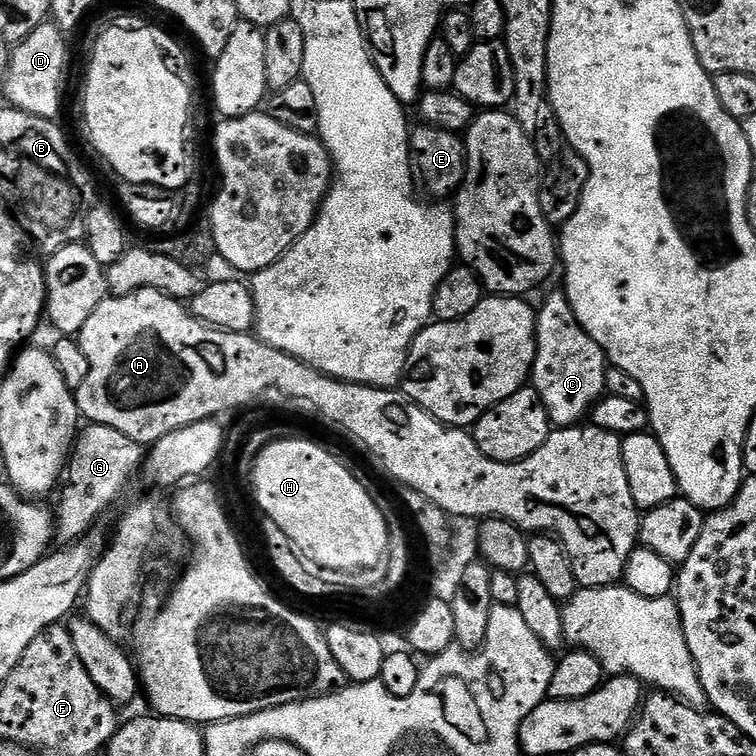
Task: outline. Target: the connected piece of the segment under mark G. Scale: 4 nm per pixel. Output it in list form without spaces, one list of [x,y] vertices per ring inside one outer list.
[[[89,423],[79,429],[76,443],[66,465],[62,484],[64,493],[60,505],[54,508],[54,536],[60,542],[75,542],[81,536],[93,531],[96,516],[100,516],[120,496],[128,484],[132,471],[141,467],[146,455],[145,449],[135,444],[126,434],[105,424]]]

